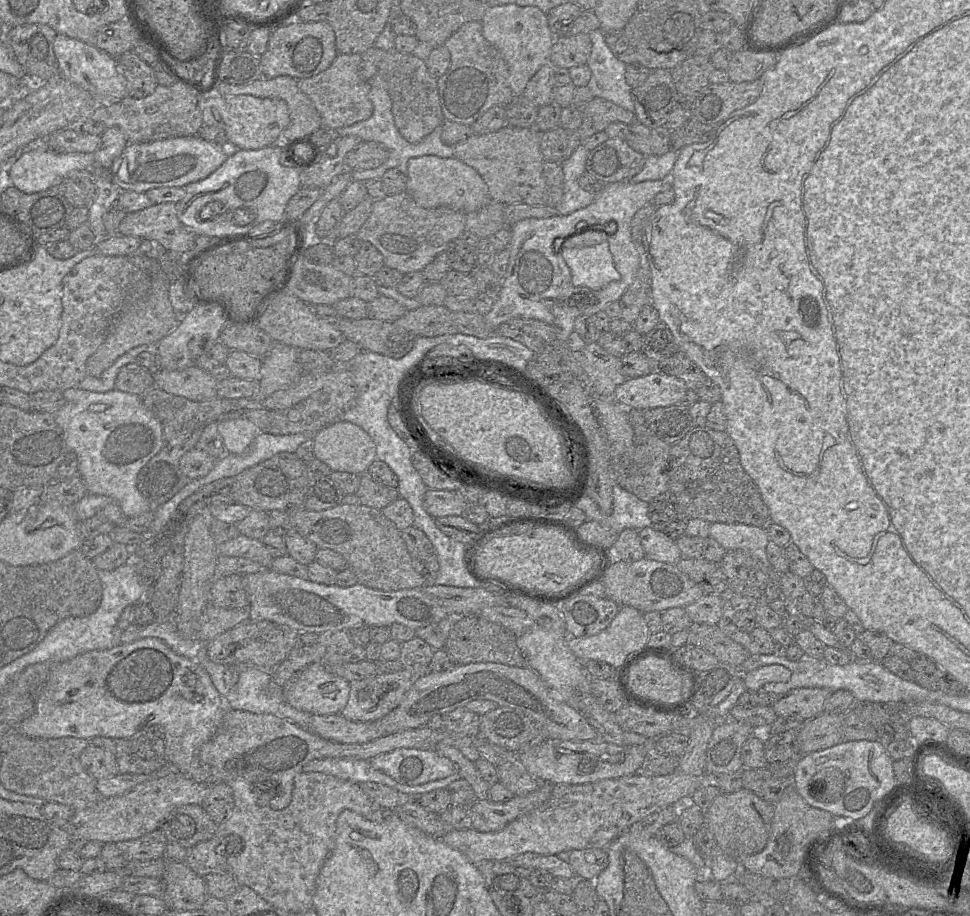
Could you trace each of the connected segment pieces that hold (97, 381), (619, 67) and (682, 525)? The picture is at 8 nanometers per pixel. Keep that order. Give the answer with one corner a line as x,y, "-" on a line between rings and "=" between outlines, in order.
140,345
122,355
116,362
105,370
100,376
87,375
78,385
78,388
86,391
105,393
115,389
115,382
120,369
135,362
136,357
142,352
154,352
156,355
156,345
=
602,30
589,32
592,49
587,62
591,78
587,84
595,98
610,101
634,113
632,88
625,78
626,64
619,61
605,42
=
671,492
660,494
649,502
649,518
652,527
673,540
686,535
689,518

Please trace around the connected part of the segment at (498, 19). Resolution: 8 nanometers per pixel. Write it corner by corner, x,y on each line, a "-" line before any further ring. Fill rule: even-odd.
491,4
480,22
484,38
498,49
508,65
513,96
522,95
528,81
549,62
555,37
549,29
547,15
537,7

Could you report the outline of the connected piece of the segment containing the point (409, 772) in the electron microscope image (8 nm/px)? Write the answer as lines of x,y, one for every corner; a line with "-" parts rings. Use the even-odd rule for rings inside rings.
400,748
368,761
374,769
408,786
443,779
456,772
454,764
433,749

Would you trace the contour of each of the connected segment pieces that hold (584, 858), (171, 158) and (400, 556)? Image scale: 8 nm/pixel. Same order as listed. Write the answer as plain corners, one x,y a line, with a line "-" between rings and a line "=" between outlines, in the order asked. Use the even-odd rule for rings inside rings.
589,848
573,850
569,854
569,865
575,874
575,879
595,880
607,867
608,854
606,849
=
198,136
176,137
145,143
129,143
113,162
113,182
122,191
146,193
155,188
183,187
207,178
228,158
226,147
209,143
=
340,504
323,511
300,510
288,512
292,517
294,530
312,541
318,549
331,549
341,554
348,568
357,577
358,583
378,590
396,591
423,588
422,573
413,568
402,533
382,513
382,510
362,504

